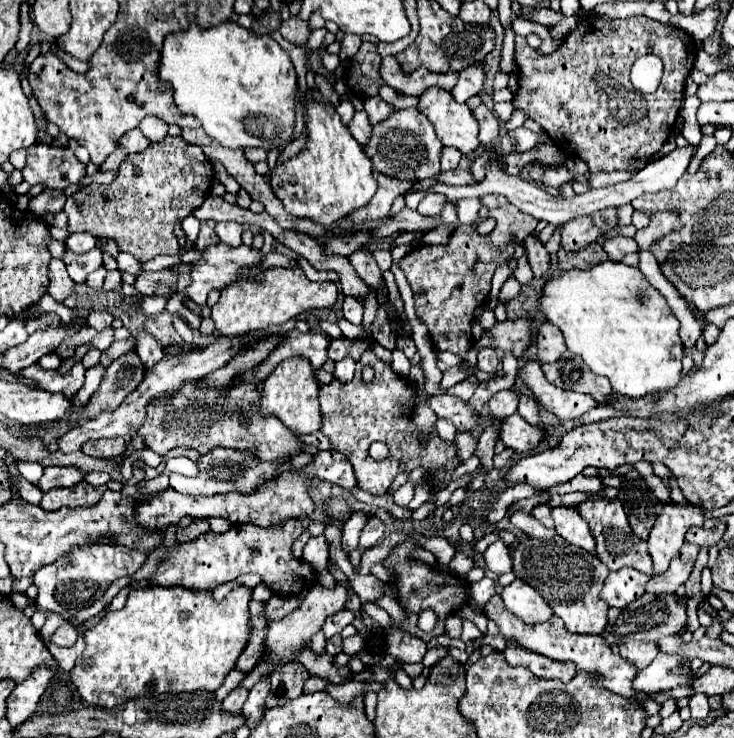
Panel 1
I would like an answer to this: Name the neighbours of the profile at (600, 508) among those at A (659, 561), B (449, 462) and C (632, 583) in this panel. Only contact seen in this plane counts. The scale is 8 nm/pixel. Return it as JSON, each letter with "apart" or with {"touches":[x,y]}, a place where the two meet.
{"A":{"touches":[650,558]},"B":"apart","C":{"touches":[634,568]}}

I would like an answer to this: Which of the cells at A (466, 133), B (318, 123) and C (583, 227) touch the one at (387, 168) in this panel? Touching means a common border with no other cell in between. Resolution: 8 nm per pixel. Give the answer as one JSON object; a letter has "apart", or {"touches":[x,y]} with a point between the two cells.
{"A":{"touches":[432,125]},"B":{"touches":[368,158]},"C":"apart"}

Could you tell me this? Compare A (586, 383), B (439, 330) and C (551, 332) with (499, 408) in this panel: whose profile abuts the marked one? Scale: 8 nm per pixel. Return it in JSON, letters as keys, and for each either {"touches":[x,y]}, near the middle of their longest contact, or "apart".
{"A":"apart","B":"apart","C":"apart"}

